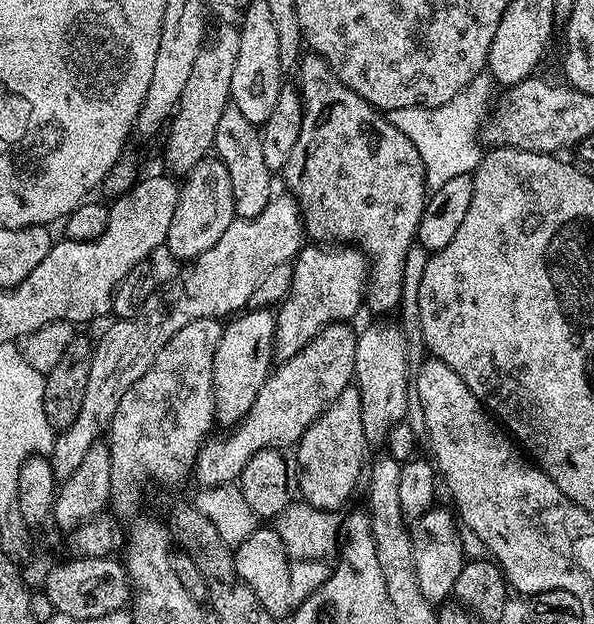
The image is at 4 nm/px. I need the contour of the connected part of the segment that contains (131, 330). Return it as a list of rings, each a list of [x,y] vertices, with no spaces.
[[[292,195],[285,197],[270,196],[267,207],[259,211],[259,215],[254,217],[237,217],[234,219],[227,231],[219,237],[210,250],[203,251],[191,261],[193,270],[181,281],[181,289],[177,285],[169,285],[158,288],[157,292],[151,294],[147,303],[133,317],[122,317],[114,320],[113,326],[101,337],[101,342],[96,342],[91,359],[91,375],[87,379],[87,391],[83,394],[83,407],[75,419],[75,423],[70,425],[56,438],[51,454],[51,464],[53,466],[53,476],[64,479],[83,463],[83,455],[91,447],[91,443],[97,441],[104,432],[106,426],[112,421],[115,411],[119,407],[119,399],[123,399],[125,392],[137,382],[141,376],[155,363],[159,351],[165,344],[175,336],[187,323],[195,319],[204,317],[215,317],[218,319],[228,318],[238,311],[244,310],[248,300],[251,299],[255,287],[259,287],[260,281],[277,264],[292,262],[303,248],[303,222],[301,220],[301,206],[297,203],[297,198]]]

